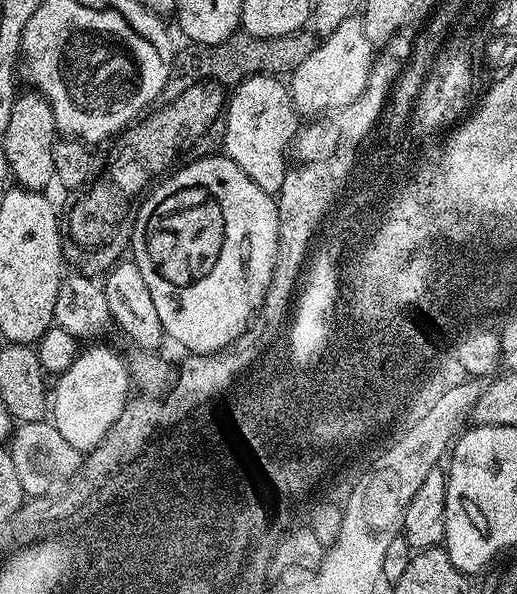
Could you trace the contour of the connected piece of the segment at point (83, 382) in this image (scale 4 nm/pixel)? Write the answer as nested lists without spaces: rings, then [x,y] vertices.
[[[102,342],[93,343],[93,348],[77,351],[74,362],[64,372],[50,392],[50,420],[58,433],[75,446],[81,454],[95,450],[105,438],[110,426],[129,407],[128,388],[130,379],[125,357],[120,357]]]

